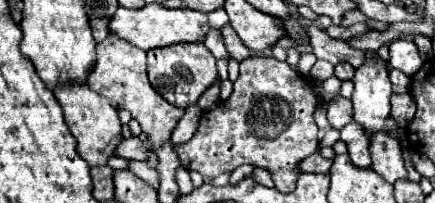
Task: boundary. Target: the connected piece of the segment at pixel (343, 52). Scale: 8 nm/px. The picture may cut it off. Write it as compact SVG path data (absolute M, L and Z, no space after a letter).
M309 26L305 32L309 36L309 44L313 46L313 54L317 58L323 58L331 64L349 62L353 68L359 68L361 64L365 64L365 52L351 48L347 42L333 40L331 36L327 36L323 30L315 26Z

